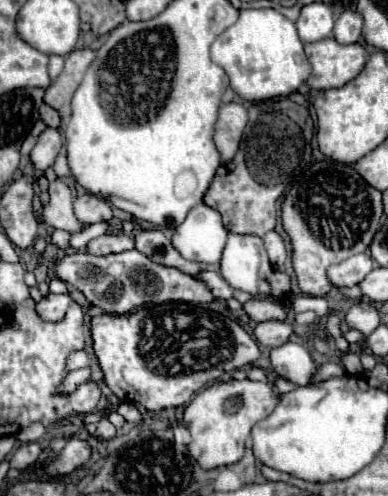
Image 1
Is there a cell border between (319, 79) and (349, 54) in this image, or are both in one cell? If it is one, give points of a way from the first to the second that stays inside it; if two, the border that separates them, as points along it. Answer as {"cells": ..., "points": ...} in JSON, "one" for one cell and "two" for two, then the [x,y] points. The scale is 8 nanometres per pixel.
{"cells":"one","points":[[332,80]]}

